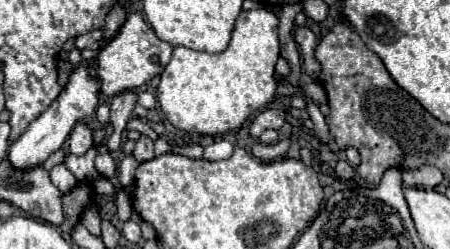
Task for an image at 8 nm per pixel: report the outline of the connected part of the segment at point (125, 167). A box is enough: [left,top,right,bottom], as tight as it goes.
[118,156,139,188]

